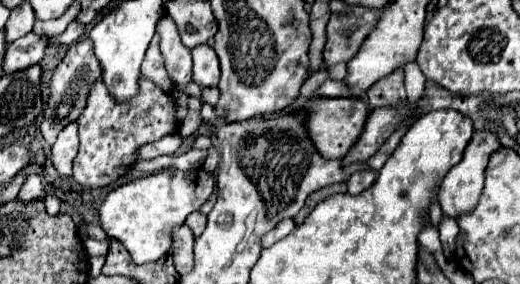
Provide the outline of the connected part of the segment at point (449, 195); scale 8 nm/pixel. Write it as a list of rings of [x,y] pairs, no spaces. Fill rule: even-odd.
[[[475,133],[473,139],[469,141],[467,149],[465,149],[465,155],[461,159],[461,163],[457,163],[443,179],[441,187],[439,187],[439,205],[441,205],[441,211],[445,217],[451,217],[451,219],[459,219],[463,213],[471,213],[479,195],[481,195],[481,189],[483,189],[483,175],[485,175],[485,167],[487,167],[487,161],[489,161],[489,155],[499,149],[499,141],[495,139],[495,135],[491,133]]]

